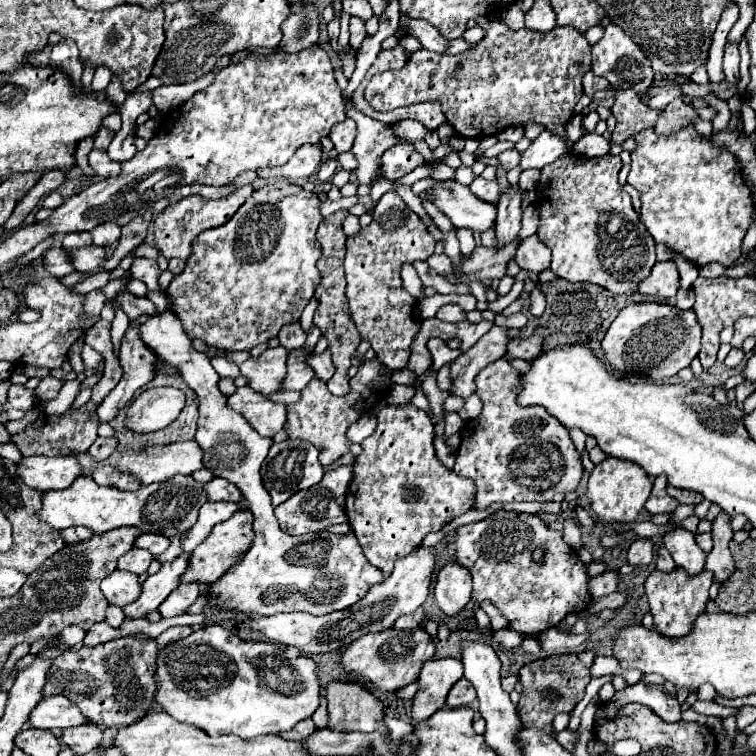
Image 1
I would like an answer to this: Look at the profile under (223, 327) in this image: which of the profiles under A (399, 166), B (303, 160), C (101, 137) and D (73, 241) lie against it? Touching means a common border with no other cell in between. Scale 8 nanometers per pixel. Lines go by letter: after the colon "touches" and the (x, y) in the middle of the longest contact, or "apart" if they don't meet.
A: apart
B: touches (286, 179)
C: apart
D: apart

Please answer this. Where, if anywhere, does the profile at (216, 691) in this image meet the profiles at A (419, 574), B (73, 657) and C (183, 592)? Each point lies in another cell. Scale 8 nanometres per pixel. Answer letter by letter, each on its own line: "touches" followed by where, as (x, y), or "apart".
A: touches (288, 647)
B: touches (155, 676)
C: apart

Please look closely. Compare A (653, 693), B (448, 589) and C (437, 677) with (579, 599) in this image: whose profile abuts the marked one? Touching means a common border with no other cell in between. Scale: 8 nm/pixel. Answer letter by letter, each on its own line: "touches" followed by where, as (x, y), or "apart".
A: apart
B: touches (470, 576)
C: apart

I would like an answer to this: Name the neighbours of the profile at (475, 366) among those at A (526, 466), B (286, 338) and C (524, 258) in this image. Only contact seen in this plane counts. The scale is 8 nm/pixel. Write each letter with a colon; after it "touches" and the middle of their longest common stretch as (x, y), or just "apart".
A: touches (483, 370)
B: apart
C: apart

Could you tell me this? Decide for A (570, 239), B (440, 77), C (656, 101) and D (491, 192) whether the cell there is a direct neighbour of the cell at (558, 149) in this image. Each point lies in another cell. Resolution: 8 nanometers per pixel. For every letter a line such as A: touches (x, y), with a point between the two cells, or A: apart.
A: touches (554, 160)
B: touches (555, 132)
C: apart
D: apart

